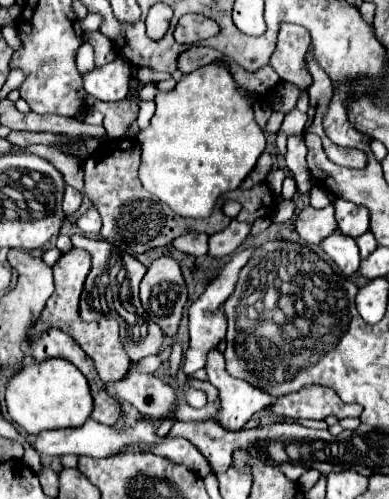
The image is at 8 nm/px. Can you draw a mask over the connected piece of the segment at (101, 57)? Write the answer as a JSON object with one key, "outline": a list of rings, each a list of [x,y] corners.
{"outline":[[[101,32],[83,34],[83,38],[85,38],[85,42],[89,42],[93,46],[96,67],[101,67],[117,58],[113,44]]]}

